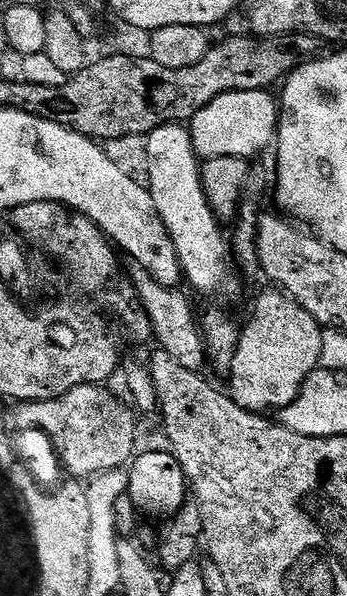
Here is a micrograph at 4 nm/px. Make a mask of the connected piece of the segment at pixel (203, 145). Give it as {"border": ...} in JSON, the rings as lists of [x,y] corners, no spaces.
{"border":[[[260,89],[259,91],[235,91],[227,95],[219,95],[199,115],[195,115],[188,122],[189,134],[193,137],[193,149],[198,158],[244,157],[253,159],[256,153],[274,144],[277,136],[277,122],[279,120],[279,101],[272,92]]]}

